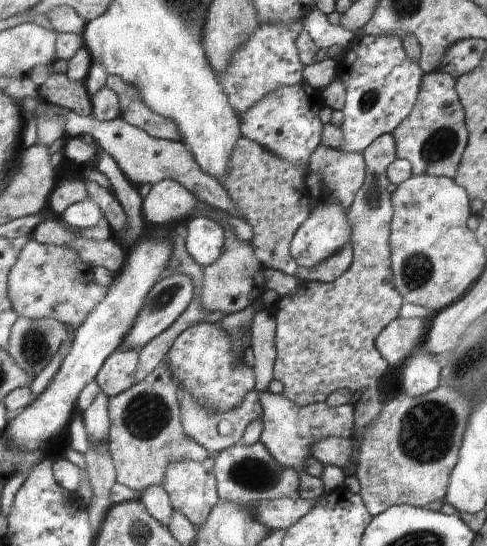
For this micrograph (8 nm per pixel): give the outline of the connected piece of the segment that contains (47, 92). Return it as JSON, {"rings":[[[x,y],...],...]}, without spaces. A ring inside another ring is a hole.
{"rings":[[[52,72],[38,89],[39,98],[44,102],[65,107],[83,117],[93,113],[92,101],[84,82],[71,81],[66,73]]]}

